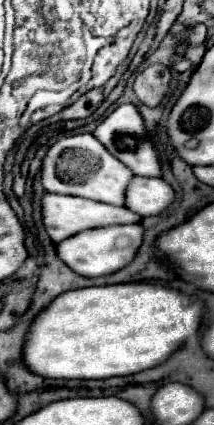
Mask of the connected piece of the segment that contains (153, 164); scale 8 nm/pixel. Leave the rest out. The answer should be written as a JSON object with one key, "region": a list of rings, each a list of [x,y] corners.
{"region":[[[121,104],[115,108],[107,118],[103,118],[97,128],[93,130],[93,136],[115,156],[119,162],[123,162],[135,176],[161,176],[161,166],[157,152],[147,138],[147,132],[143,128],[143,118],[137,112],[135,104]]]}

